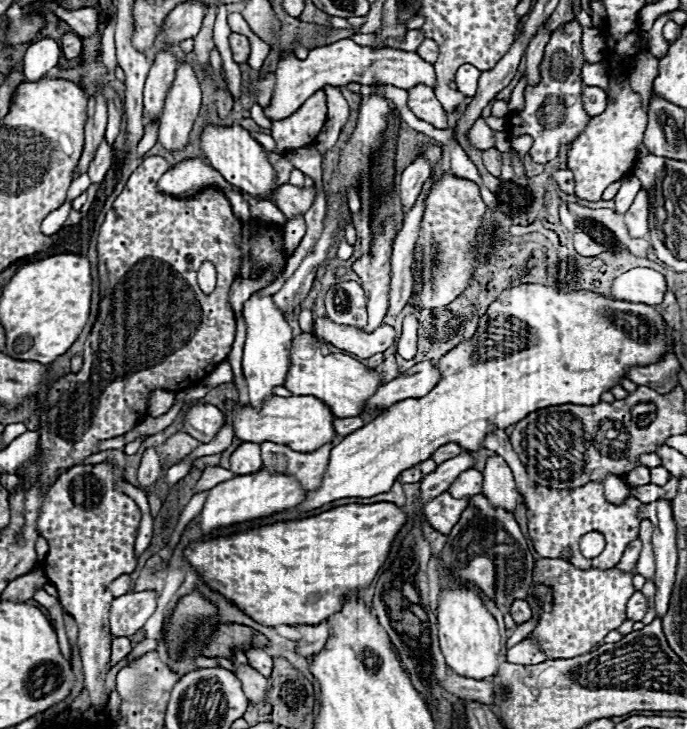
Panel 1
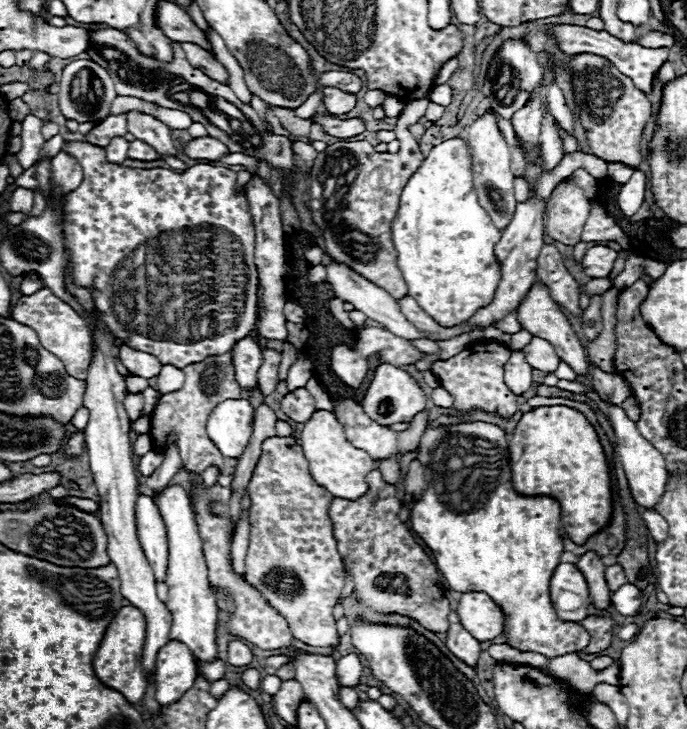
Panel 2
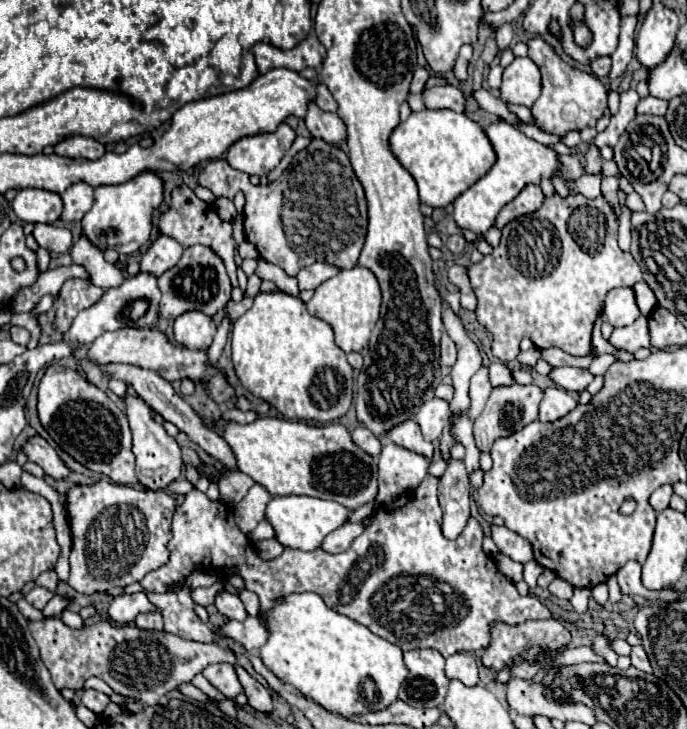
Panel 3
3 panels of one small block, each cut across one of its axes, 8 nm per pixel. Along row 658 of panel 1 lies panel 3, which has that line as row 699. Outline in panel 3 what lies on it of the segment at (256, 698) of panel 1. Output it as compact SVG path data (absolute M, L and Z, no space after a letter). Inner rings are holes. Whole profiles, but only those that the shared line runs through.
M210 664L202 674L214 688L218 688L230 700L234 700L240 692L244 692L232 664Z

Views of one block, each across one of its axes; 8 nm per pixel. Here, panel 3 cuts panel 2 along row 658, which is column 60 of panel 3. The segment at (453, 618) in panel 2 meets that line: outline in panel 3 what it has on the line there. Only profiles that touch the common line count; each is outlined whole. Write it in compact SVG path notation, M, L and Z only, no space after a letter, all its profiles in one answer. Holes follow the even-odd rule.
M32 436L28 438L22 448L20 448L30 462L42 466L42 470L52 476L52 478L66 478L70 474L70 470L64 466L64 462L60 460L60 456L56 454L56 450L40 436Z

